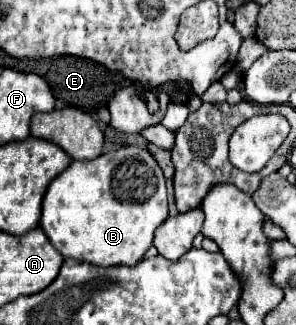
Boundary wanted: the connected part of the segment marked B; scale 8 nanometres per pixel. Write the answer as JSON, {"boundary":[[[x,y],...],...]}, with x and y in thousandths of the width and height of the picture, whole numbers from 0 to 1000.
{"boundary":[[[412,449],[318,492],[243,492],[155,585],[135,702],[216,794],[365,825],[473,806],[514,757],[520,708],[561,671],[561,560],[541,511],[493,455]]]}

